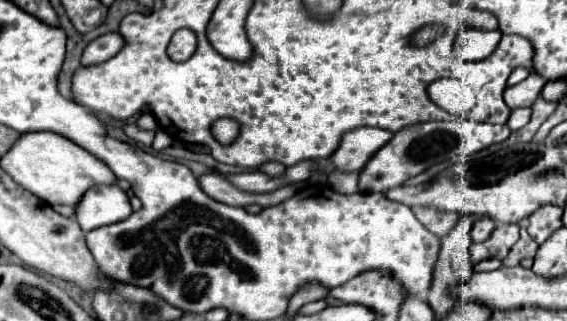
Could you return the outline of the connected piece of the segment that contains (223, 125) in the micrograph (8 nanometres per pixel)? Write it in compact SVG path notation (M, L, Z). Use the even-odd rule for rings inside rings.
M221 118L212 125L213 136L222 144L230 144L239 133L238 123L230 118Z

